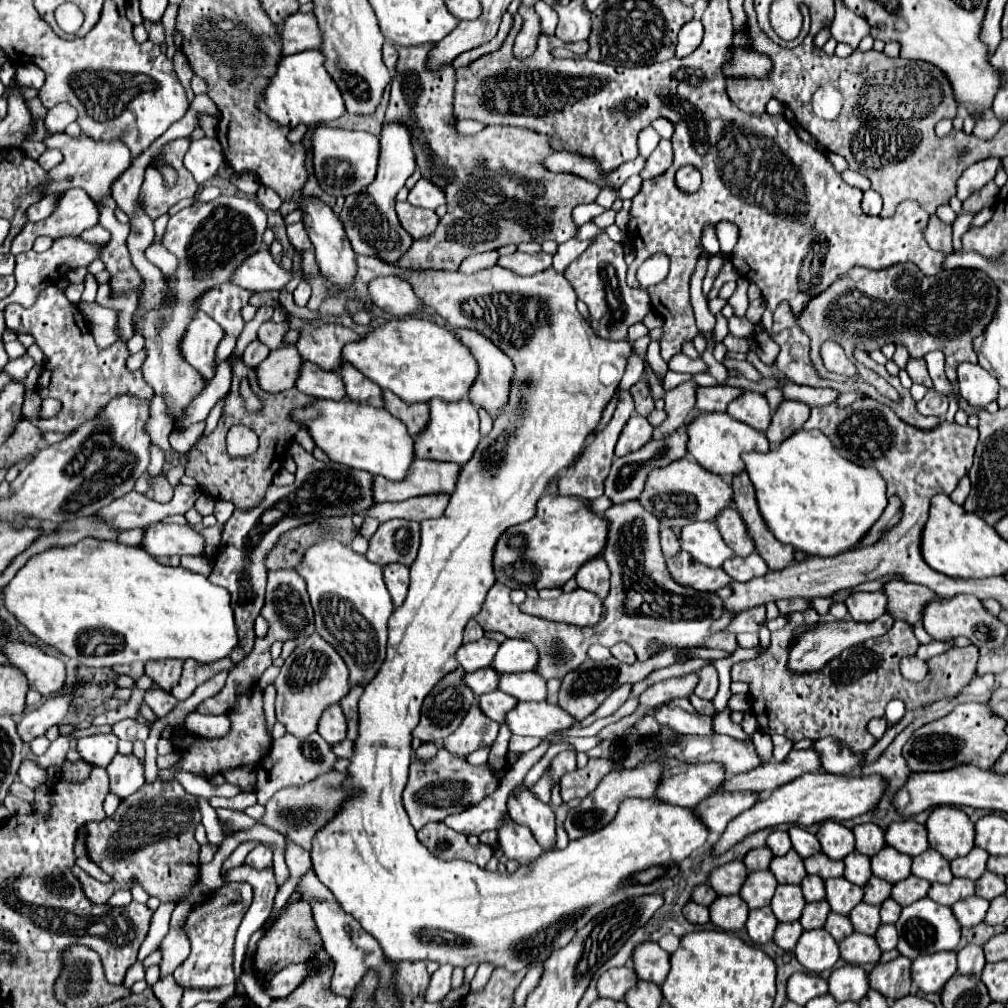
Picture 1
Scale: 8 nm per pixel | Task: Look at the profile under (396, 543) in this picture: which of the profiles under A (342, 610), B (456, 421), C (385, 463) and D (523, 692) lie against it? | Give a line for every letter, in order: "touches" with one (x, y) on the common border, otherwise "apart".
A: touches (372, 562)
B: apart
C: apart
D: apart

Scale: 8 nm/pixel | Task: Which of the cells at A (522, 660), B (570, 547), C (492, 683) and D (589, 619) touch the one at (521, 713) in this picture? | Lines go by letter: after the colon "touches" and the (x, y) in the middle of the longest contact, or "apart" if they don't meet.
A: apart
B: apart
C: apart
D: apart

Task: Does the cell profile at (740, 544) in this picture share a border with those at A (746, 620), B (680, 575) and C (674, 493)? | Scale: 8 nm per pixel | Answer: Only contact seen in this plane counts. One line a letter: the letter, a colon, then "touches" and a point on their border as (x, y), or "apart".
A: apart
B: apart
C: touches (721, 511)

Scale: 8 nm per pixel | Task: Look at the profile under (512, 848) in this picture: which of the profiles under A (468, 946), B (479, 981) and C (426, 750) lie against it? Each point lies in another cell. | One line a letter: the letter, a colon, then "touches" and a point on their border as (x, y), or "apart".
A: touches (535, 859)
B: apart
C: apart

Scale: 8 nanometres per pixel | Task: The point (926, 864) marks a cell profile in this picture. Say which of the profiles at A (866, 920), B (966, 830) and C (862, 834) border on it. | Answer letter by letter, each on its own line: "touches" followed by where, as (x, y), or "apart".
A: apart
B: touches (940, 853)
C: apart

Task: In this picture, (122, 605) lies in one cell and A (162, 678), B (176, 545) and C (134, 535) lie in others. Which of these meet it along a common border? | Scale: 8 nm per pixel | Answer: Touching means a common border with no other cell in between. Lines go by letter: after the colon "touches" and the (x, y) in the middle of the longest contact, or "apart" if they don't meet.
A: touches (164, 659)
B: touches (147, 551)
C: touches (127, 545)

